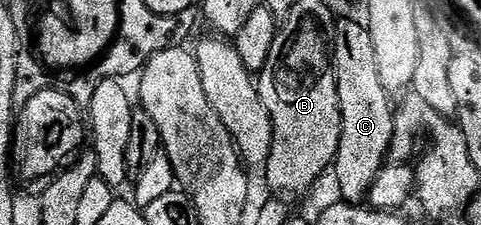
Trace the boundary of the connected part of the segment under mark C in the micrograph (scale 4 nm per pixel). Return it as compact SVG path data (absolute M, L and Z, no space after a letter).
M341 21L337 27L337 36L333 39L333 66L337 72L337 94L339 95L339 103L341 104L341 142L339 143L339 151L336 159L333 160L331 166L332 176L337 176L337 189L341 192L340 200L345 203L361 203L368 198L369 188L375 183L375 179L379 175L379 171L384 169L387 164L385 156L389 153L389 144L392 146L395 141L395 105L392 105L391 94L388 89L383 87L383 79L379 79L379 63L375 59L375 43L371 43L371 35L368 28L364 24L361 25L357 21Z

